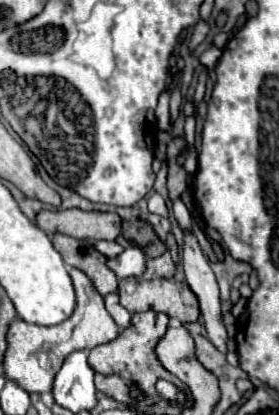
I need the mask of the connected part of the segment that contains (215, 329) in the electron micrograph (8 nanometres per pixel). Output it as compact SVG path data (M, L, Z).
M184 231L184 245L182 245L182 265L186 271L186 281L190 289L196 293L200 301L202 319L208 331L208 339L220 353L228 351L228 333L222 323L220 313L220 297L218 297L218 283L210 269L208 259L204 257L196 235Z

